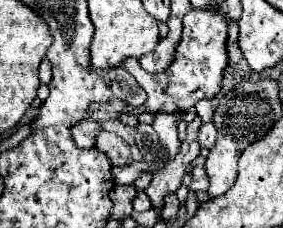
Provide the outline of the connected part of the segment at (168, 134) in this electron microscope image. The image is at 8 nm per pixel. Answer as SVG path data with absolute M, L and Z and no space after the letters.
M156 113L154 117L154 131L160 135L162 145L168 149L168 157L172 159L178 153L178 123L182 121L182 113Z

